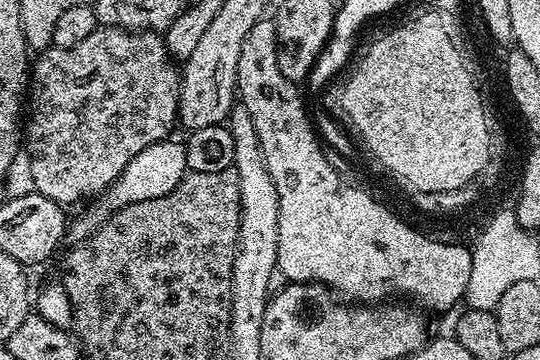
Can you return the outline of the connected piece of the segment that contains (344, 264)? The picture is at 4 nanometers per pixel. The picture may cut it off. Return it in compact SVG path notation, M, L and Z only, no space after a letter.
M268 19L258 20L244 38L240 49L237 95L248 114L252 114L252 126L256 126L264 162L272 174L272 182L276 182L276 194L280 198L277 271L281 275L283 272L287 281L325 284L332 286L335 293L375 292L382 296L385 292L407 292L419 300L419 305L427 304L438 312L452 307L466 295L468 274L472 274L471 249L462 242L445 245L422 240L422 236L410 232L410 228L402 228L394 216L386 216L378 204L370 204L362 192L350 192L350 188L338 184L338 176L330 172L330 164L322 160L322 152L318 152L314 136L310 136L316 124L306 113L306 104L298 93L299 85L284 78L280 70L278 25Z

